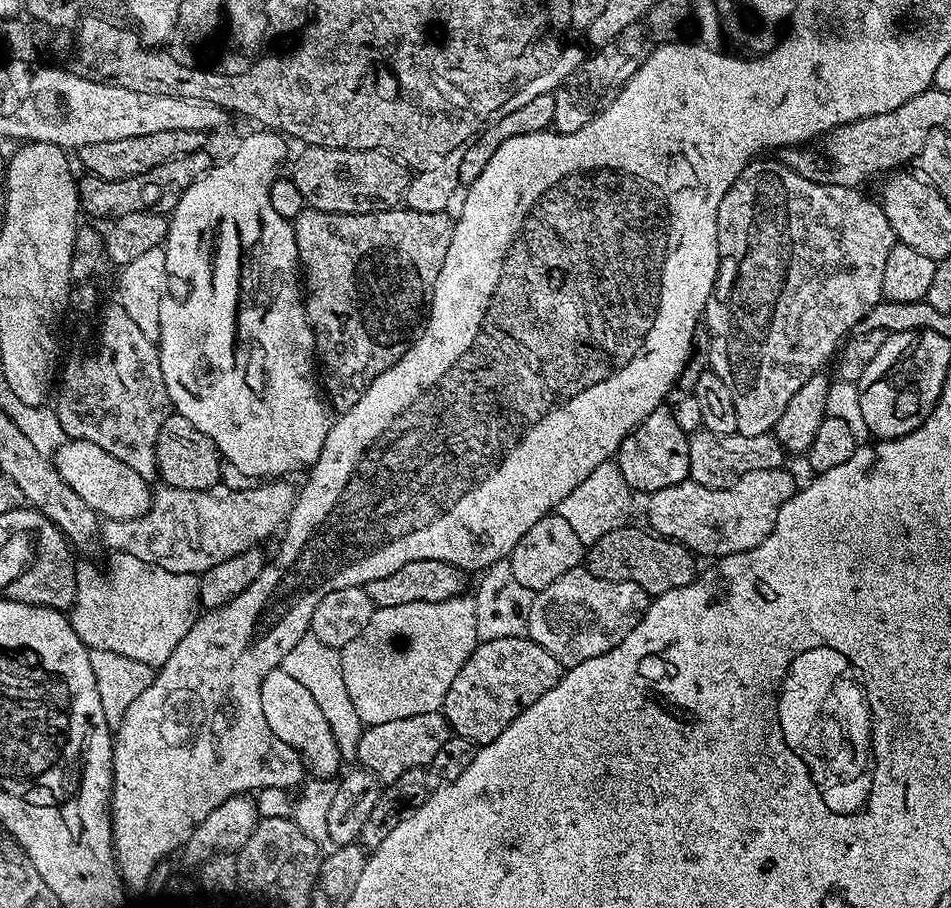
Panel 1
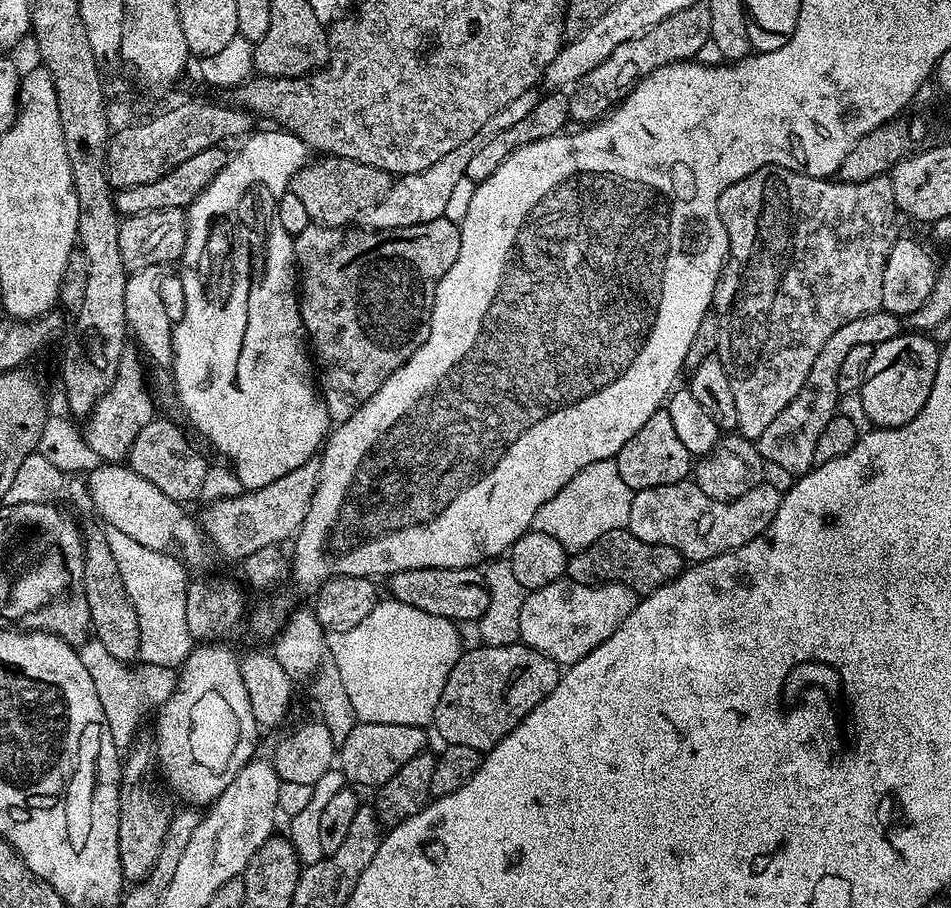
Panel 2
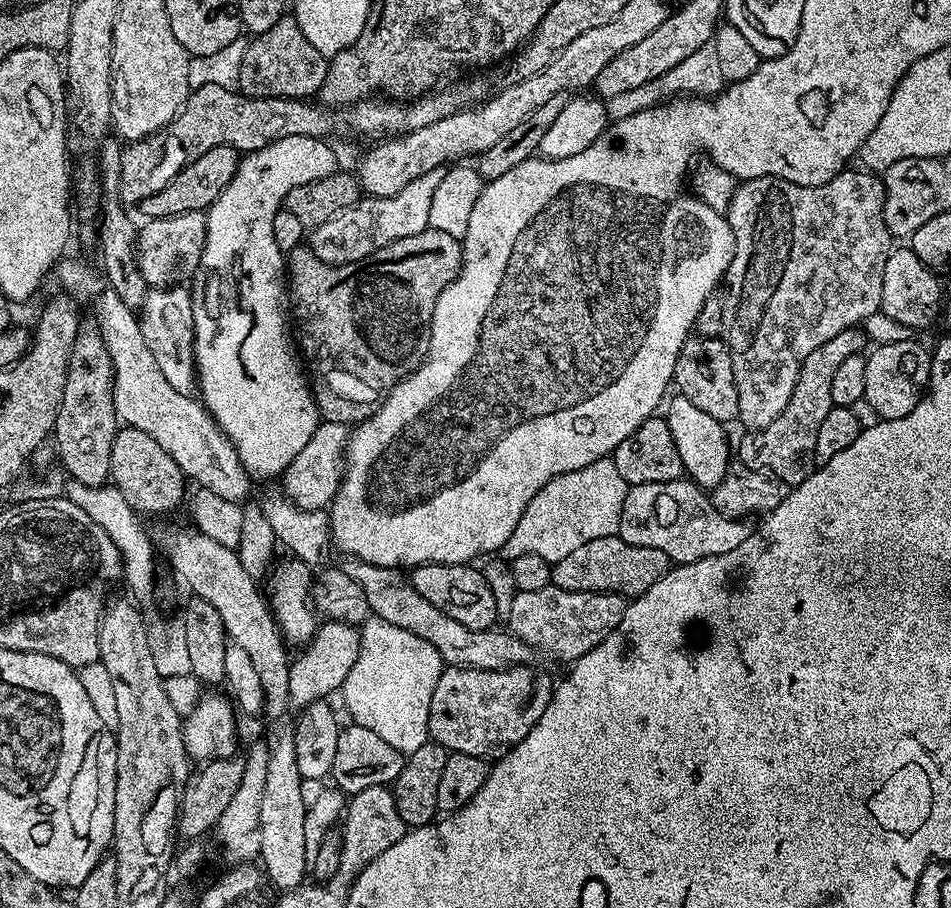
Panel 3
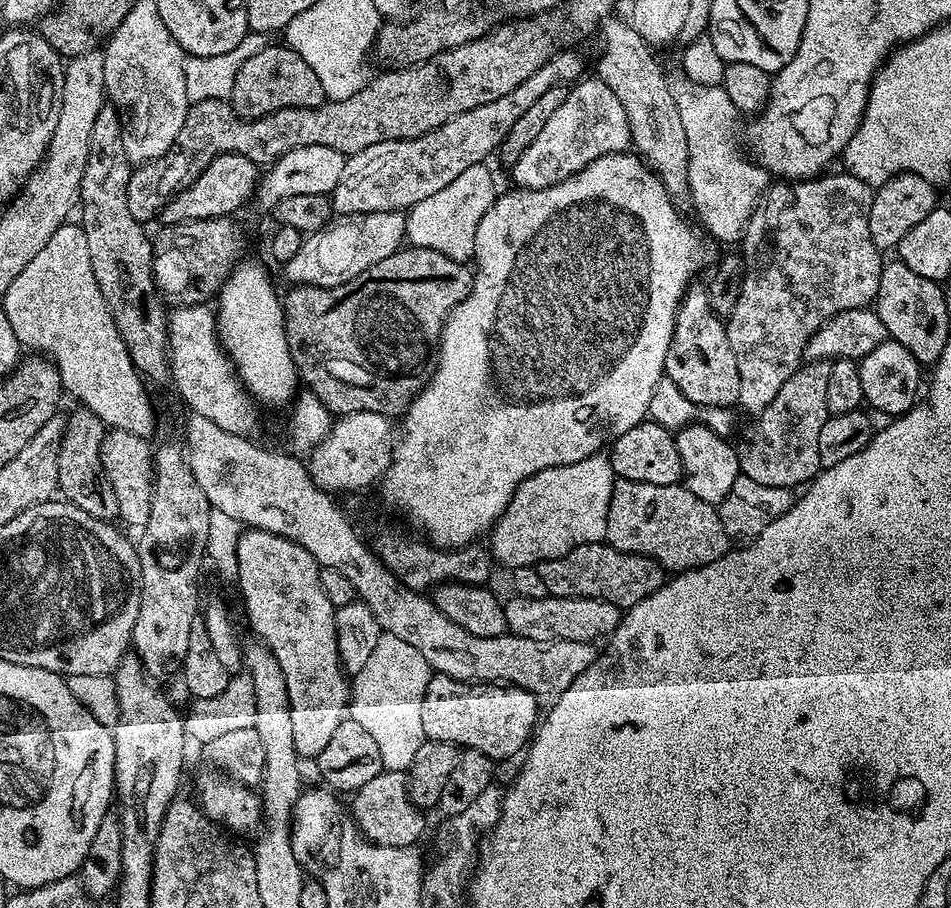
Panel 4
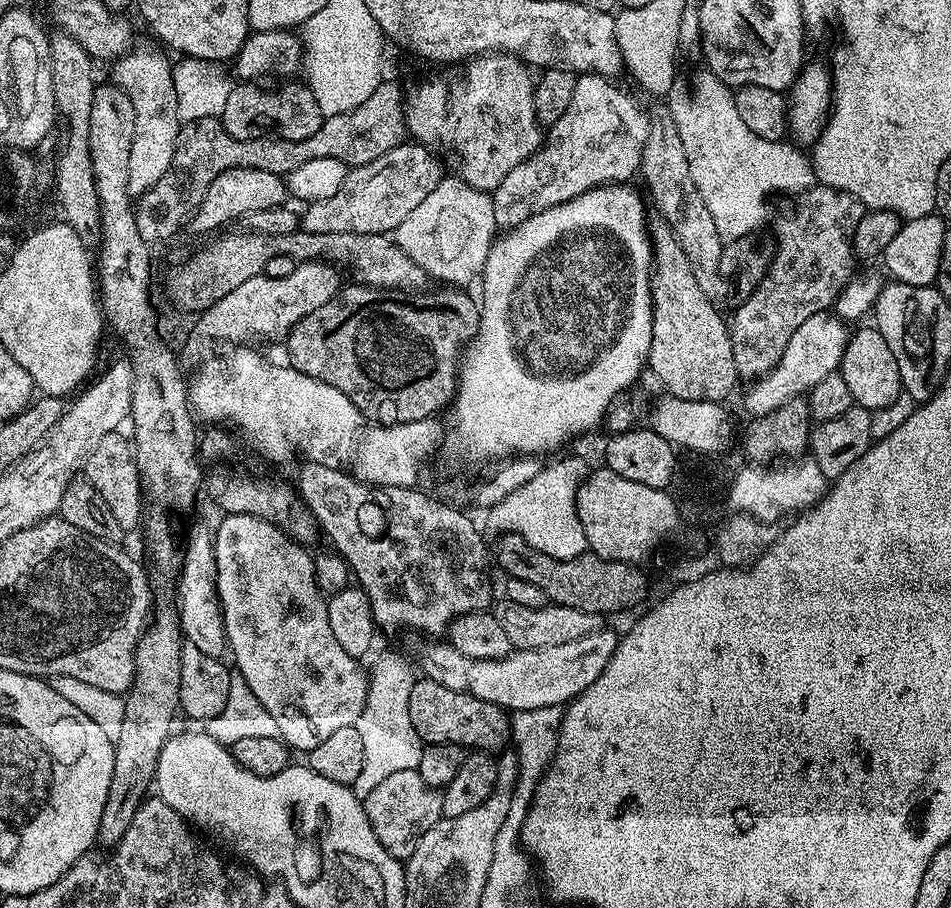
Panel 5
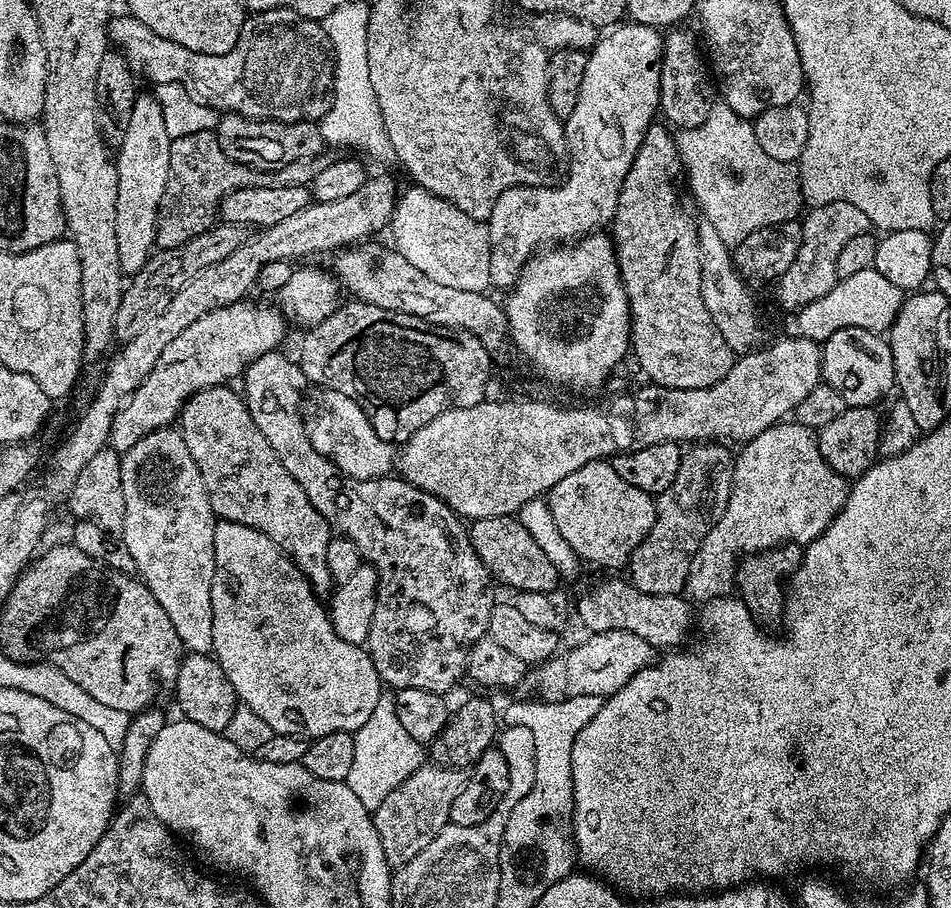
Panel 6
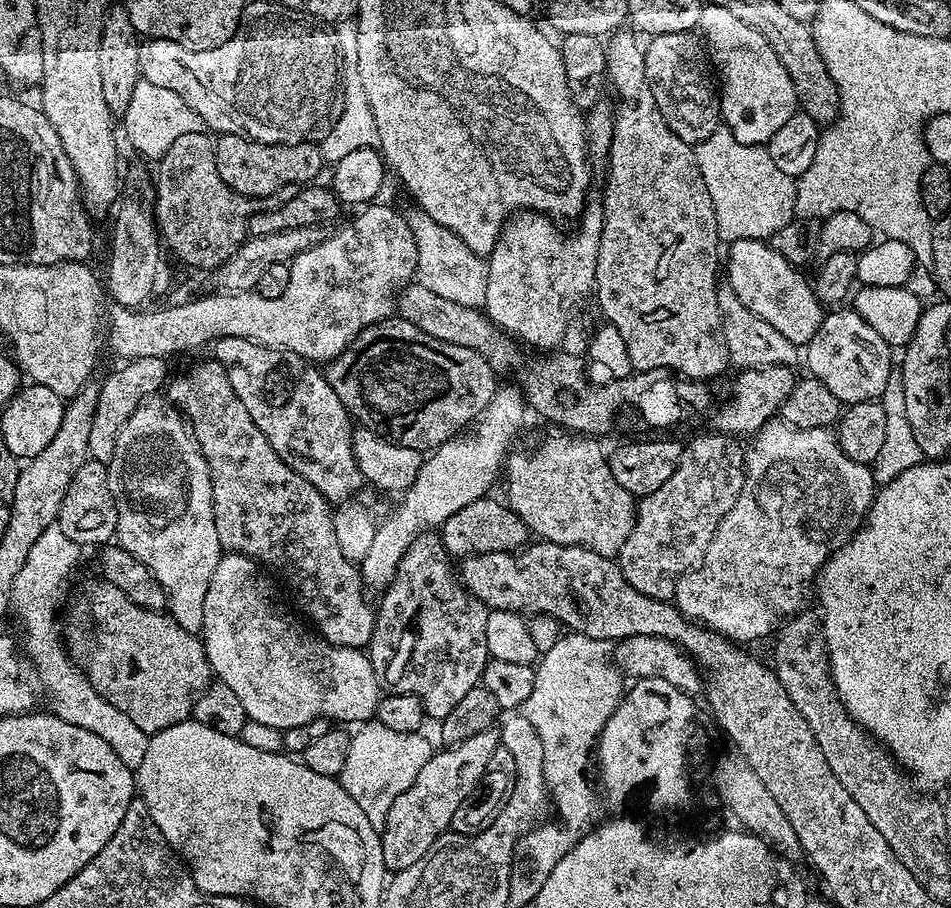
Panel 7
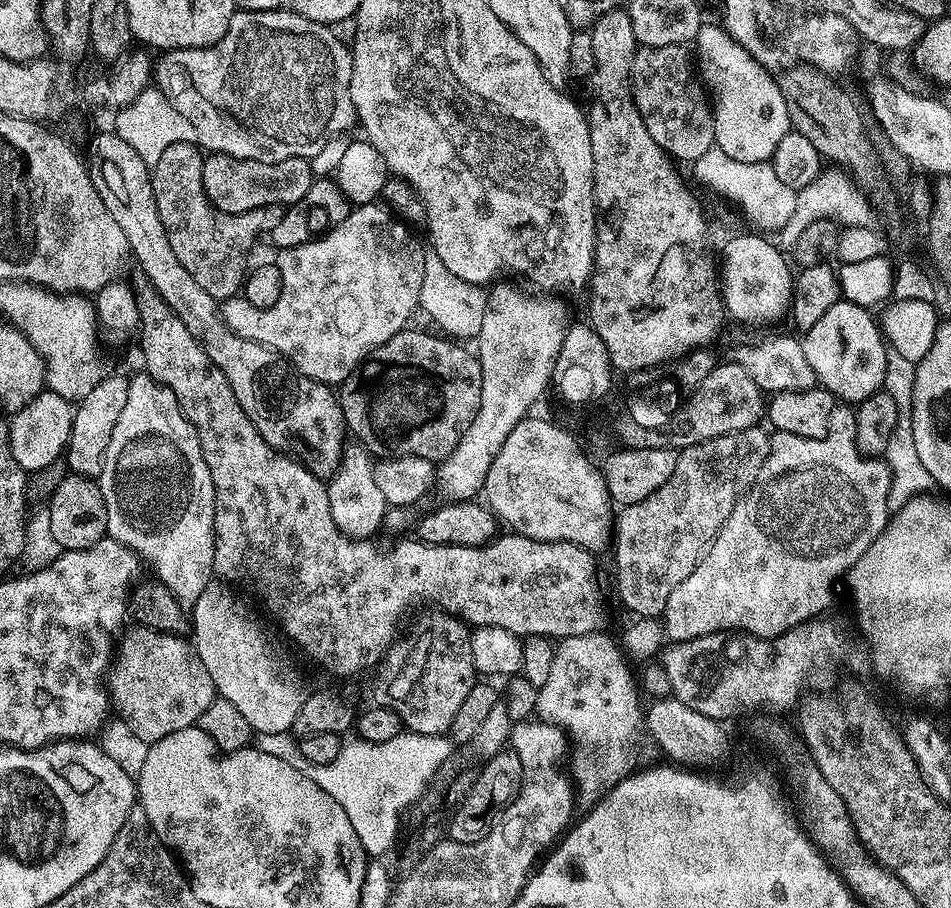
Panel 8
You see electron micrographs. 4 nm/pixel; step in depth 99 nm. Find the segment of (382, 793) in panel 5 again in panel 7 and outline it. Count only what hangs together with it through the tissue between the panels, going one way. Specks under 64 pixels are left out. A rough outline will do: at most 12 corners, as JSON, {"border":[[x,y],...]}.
{"border":[[493,726],[433,751],[379,829],[395,874],[449,831],[499,745]]}

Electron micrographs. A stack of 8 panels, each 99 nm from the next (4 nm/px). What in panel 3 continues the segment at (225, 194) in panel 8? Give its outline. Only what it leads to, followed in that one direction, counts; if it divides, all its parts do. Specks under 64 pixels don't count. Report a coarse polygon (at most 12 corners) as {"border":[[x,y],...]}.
{"border":[[295,15],[253,35],[245,96],[308,100],[329,61]]}

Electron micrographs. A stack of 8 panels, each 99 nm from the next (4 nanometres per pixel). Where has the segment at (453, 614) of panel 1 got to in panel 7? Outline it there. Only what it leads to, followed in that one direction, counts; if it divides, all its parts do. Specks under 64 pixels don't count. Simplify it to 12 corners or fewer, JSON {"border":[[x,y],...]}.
{"border":[[361,723],[338,779],[373,828],[434,745]]}

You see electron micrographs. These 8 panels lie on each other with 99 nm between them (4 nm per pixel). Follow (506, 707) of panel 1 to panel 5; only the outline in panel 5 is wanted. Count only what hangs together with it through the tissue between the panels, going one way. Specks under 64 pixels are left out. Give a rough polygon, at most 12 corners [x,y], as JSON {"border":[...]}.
{"border":[[425,676],[410,718],[427,744],[492,754],[510,740],[505,709]]}

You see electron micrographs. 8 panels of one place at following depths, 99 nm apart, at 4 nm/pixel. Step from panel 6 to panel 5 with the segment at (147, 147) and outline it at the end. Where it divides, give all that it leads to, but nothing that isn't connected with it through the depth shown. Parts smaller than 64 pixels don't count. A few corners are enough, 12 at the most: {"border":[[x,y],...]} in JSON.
{"border":[[133,50],[111,83],[134,102],[128,193],[168,173],[182,127],[173,61]]}

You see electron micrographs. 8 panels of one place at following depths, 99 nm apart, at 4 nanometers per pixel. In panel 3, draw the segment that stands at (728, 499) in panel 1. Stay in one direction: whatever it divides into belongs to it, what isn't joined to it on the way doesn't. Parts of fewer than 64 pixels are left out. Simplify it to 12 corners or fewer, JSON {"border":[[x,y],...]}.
{"border":[[688,478],[634,484],[619,536],[673,565],[750,534]]}

